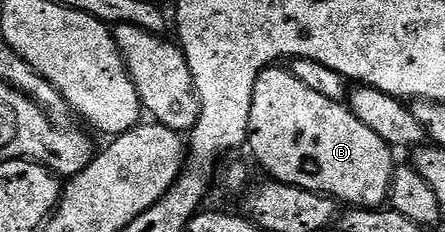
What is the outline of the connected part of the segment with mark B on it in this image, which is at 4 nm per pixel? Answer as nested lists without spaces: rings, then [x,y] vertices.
[[[284,67],[263,69],[254,83],[254,99],[250,103],[250,127],[248,128],[247,148],[252,148],[256,161],[269,174],[273,181],[281,181],[294,187],[302,187],[306,191],[325,193],[337,203],[348,207],[375,209],[383,206],[388,199],[394,164],[393,150],[368,130],[364,124],[358,123],[347,104],[331,101],[318,91],[310,91],[306,83],[294,79],[294,75]]]

